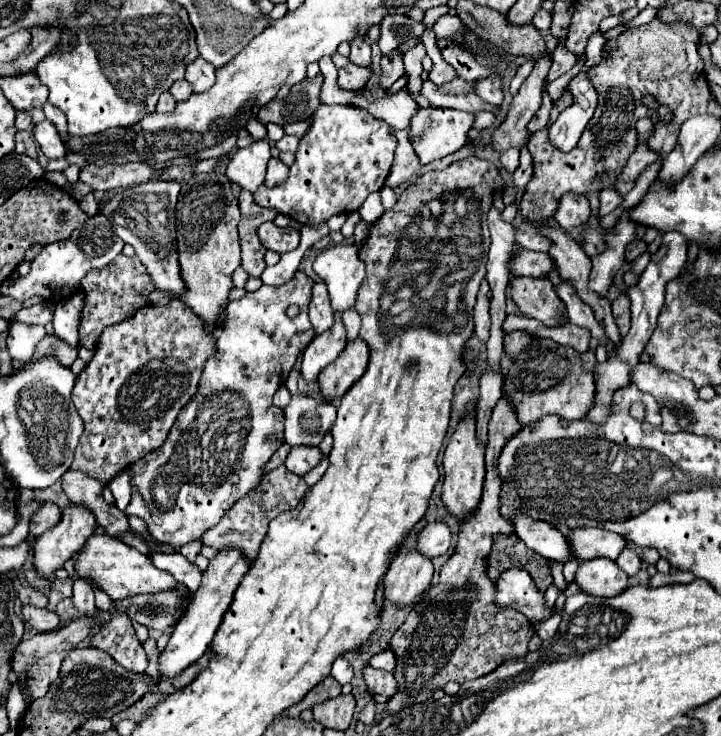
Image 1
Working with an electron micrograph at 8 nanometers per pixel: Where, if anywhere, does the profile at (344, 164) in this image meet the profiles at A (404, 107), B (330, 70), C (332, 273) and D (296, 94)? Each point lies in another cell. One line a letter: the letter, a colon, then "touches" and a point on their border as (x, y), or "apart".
A: touches (373, 115)
B: touches (336, 104)
C: apart
D: touches (313, 111)

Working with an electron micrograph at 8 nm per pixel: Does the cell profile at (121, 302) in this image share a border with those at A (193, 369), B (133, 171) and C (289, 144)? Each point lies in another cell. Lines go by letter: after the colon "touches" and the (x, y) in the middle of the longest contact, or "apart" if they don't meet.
A: touches (117, 322)
B: apart
C: apart

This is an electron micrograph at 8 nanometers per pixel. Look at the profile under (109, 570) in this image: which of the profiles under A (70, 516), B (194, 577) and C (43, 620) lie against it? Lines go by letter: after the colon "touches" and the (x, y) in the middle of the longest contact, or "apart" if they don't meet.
A: touches (84, 544)
B: touches (163, 569)
C: apart

